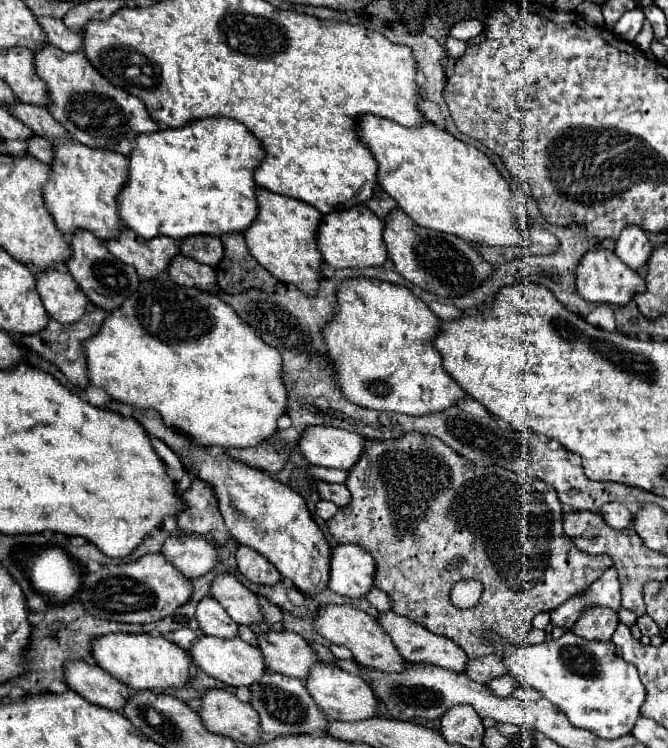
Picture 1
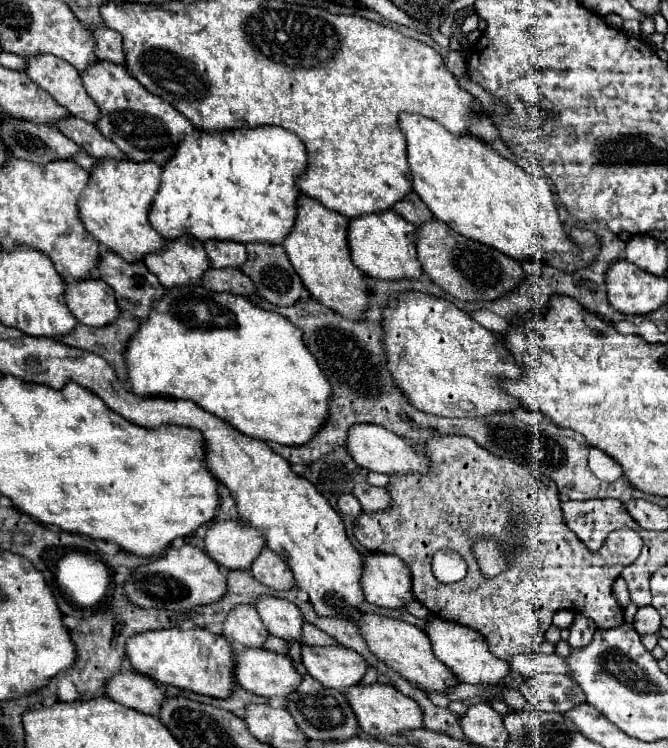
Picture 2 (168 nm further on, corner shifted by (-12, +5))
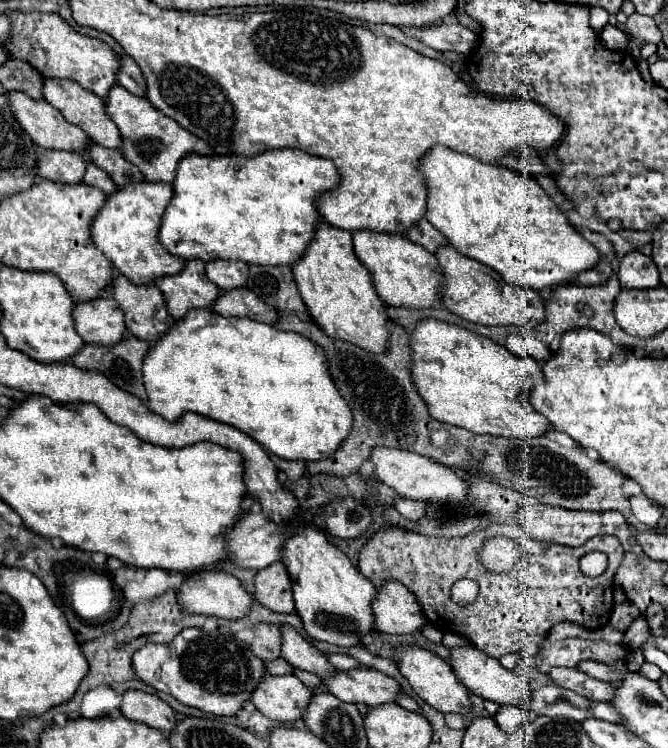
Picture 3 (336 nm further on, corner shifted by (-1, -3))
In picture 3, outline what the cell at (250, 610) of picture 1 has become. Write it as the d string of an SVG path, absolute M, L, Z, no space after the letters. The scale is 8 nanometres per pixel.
M281 624L279 630L281 630L281 658L287 660L291 666L313 672L317 676L325 676L335 670L315 646L311 646L299 636L297 630L293 630L287 624Z

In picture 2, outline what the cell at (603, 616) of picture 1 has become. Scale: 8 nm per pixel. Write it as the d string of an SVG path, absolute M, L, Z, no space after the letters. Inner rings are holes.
M434 436L424 444L422 452L432 458L432 464L436 466L434 472L428 476L392 474L386 488L394 500L394 506L382 512L362 512L354 526L354 536L368 552L400 556L410 566L416 600L424 604L436 618L444 618L482 632L482 636L488 640L490 650L502 660L510 660L516 654L534 652L544 640L544 634L552 624L552 616L558 610L582 612L584 616L592 618L598 628L612 628L624 622L622 606L612 594L612 584L620 576L622 568L638 558L642 550L642 540L638 532L630 528L610 532L600 552L592 554L584 544L580 544L572 530L564 526L558 490L550 478L536 478L532 470L518 466L512 460L496 458L466 436ZM480 534L494 536L506 546L516 548L516 566L488 580L480 572L470 552L472 540ZM438 550L458 552L466 560L468 574L464 580L456 584L442 584L432 574L432 556Z

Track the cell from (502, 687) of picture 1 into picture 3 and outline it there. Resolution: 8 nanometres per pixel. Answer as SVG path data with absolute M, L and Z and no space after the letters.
M501 706L501 710L495 714L495 722L503 732L515 732L527 722L527 716L519 706Z

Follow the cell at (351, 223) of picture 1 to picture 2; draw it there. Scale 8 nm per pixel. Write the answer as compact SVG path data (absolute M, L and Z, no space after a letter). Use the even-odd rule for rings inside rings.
M394 210L366 214L350 220L348 244L352 250L352 262L370 278L380 280L400 280L400 278L420 278L422 266L416 254L418 232L416 226L406 222ZM412 234L412 240L410 240Z

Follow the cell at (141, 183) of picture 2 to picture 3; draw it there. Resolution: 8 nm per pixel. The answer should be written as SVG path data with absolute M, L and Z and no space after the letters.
M145 180L133 182L109 194L105 204L91 222L93 244L111 260L113 268L119 274L123 274L135 284L153 282L155 276L173 274L181 270L183 260L169 254L157 238L161 216L169 204L169 196L171 196L171 184L145 182Z

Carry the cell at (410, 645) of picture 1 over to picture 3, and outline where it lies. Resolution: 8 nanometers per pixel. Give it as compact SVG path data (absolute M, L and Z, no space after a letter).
M463 644L457 648L451 648L451 670L455 672L457 680L475 696L481 696L485 700L493 700L497 704L515 704L515 706L525 706L531 696L531 688L523 676L517 676L515 672L503 668L499 660L489 658L487 654L479 652L473 644Z

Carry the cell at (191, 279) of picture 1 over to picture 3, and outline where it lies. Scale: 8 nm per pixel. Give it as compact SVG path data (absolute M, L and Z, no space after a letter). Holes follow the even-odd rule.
M233 288L233 290L221 290L217 300L211 306L215 312L221 316L237 316L237 318L251 318L251 320L261 320L267 324L273 324L277 320L277 310L269 308L265 310L265 304L253 296L247 288ZM253 316L265 316L267 318L253 318Z

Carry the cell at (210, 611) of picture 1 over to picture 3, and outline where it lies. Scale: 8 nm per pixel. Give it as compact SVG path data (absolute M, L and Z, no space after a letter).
M257 624L255 628L255 640L251 642L251 650L261 660L275 660L279 658L279 628L275 624Z

